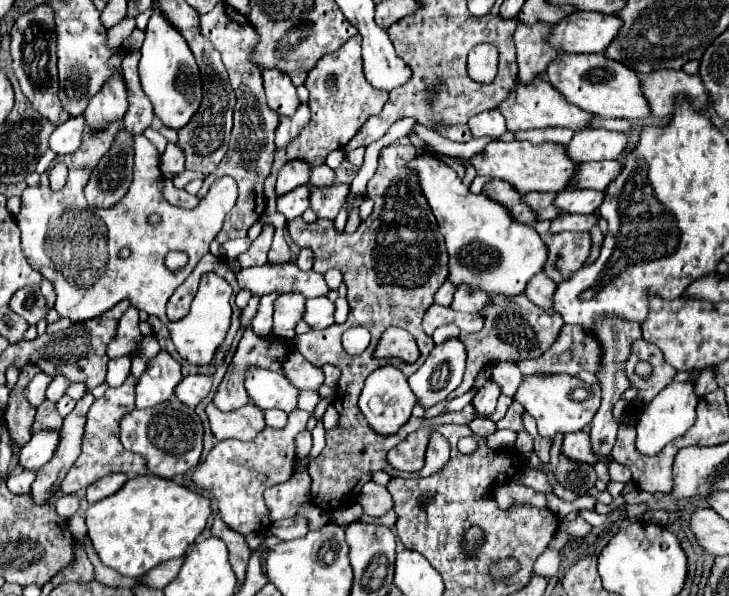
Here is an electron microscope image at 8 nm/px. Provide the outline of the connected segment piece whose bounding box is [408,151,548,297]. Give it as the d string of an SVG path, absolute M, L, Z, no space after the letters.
M432 151L418 155L412 163L408 163L408 167L418 171L422 193L426 195L426 199L432 207L432 213L438 221L440 233L446 239L446 249L448 249L448 257L450 257L448 259L448 271L450 271L448 281L456 289L460 285L468 285L472 291L484 291L490 297L492 295L512 297L512 295L524 293L528 281L544 267L544 263L548 259L546 243L540 239L536 229L530 225L524 225L524 223L516 223L516 219L512 219L510 211L506 211L506 207L496 203L494 199L488 199L488 195L470 193L470 189L460 181L460 177L448 165L438 161L432 155Z

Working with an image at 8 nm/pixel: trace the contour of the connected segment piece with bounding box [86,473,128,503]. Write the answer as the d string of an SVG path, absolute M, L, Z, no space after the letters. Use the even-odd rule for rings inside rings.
M112 473L112 475L108 475L108 477L104 477L104 479L96 481L96 483L92 483L88 487L86 501L88 503L96 503L96 501L100 501L104 497L110 497L112 493L116 493L126 483L126 479L128 477L124 473Z

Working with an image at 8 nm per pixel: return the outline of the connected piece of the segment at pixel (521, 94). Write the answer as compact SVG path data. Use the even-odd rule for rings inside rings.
M534 79L528 85L516 83L510 97L498 109L504 115L510 133L528 131L528 129L546 129L546 127L566 127L572 131L580 131L590 127L590 121L594 119L594 115L580 111L580 107L572 107L548 81L542 79Z

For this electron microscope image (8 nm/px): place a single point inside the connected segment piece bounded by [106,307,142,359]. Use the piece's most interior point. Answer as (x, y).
(128, 336)

